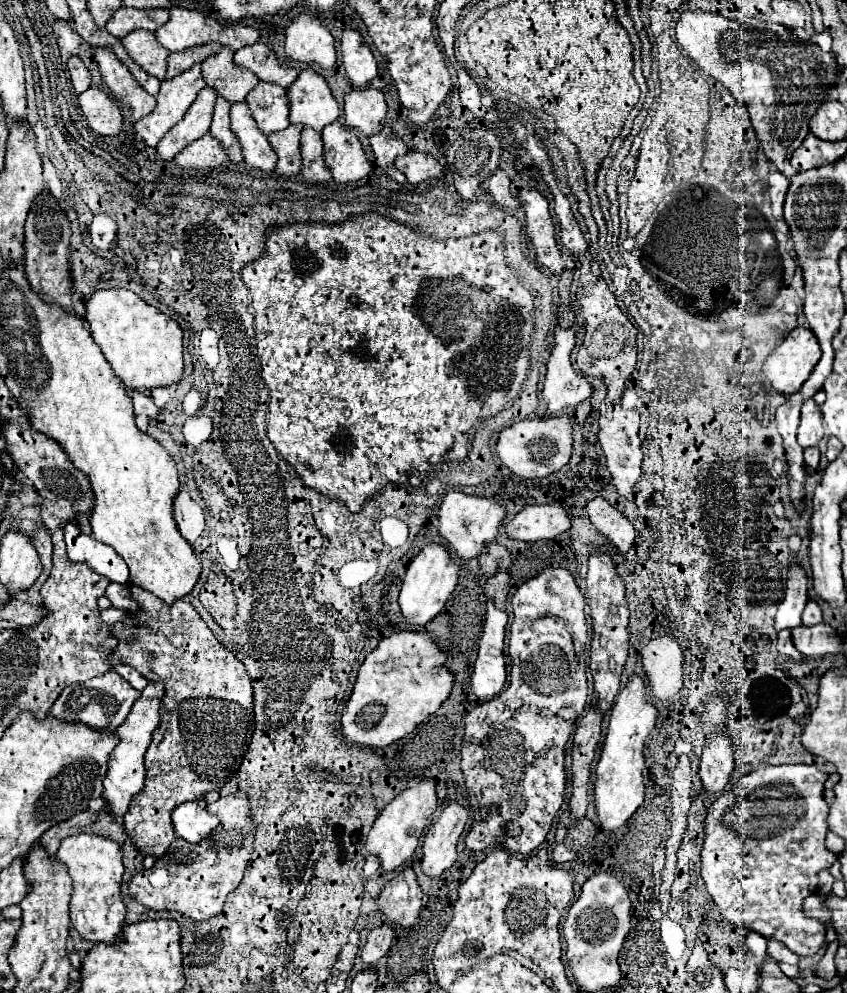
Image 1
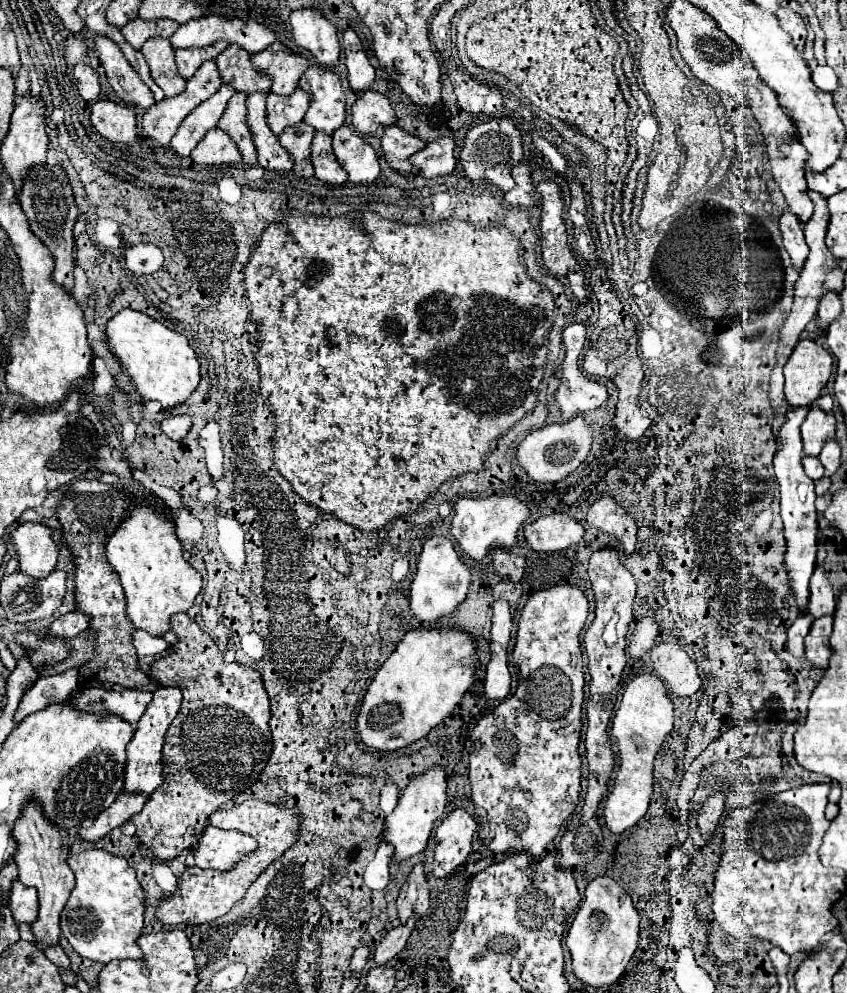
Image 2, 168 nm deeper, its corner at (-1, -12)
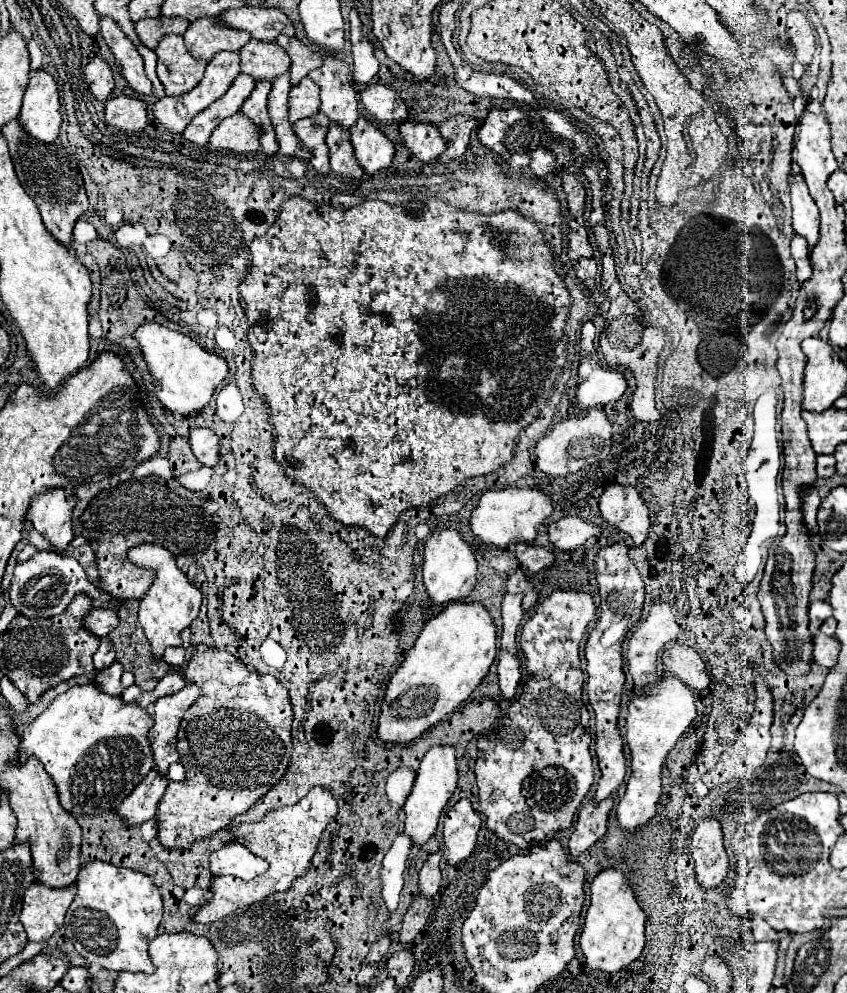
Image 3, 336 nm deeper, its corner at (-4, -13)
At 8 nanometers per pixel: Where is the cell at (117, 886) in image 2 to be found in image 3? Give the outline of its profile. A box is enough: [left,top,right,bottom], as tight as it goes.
[64,860,164,974]

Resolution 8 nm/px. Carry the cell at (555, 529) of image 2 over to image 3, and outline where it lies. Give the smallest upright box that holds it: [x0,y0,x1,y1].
[548,516,600,552]

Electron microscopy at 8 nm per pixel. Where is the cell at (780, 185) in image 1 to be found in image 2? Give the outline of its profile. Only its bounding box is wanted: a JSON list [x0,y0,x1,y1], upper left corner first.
[779,209,809,269]

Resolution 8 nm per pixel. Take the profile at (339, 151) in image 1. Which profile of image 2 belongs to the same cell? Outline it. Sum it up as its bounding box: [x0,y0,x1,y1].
[333,125,379,183]

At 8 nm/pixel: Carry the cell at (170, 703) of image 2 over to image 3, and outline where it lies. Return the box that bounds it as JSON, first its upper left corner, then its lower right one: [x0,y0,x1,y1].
[148,684,202,776]

